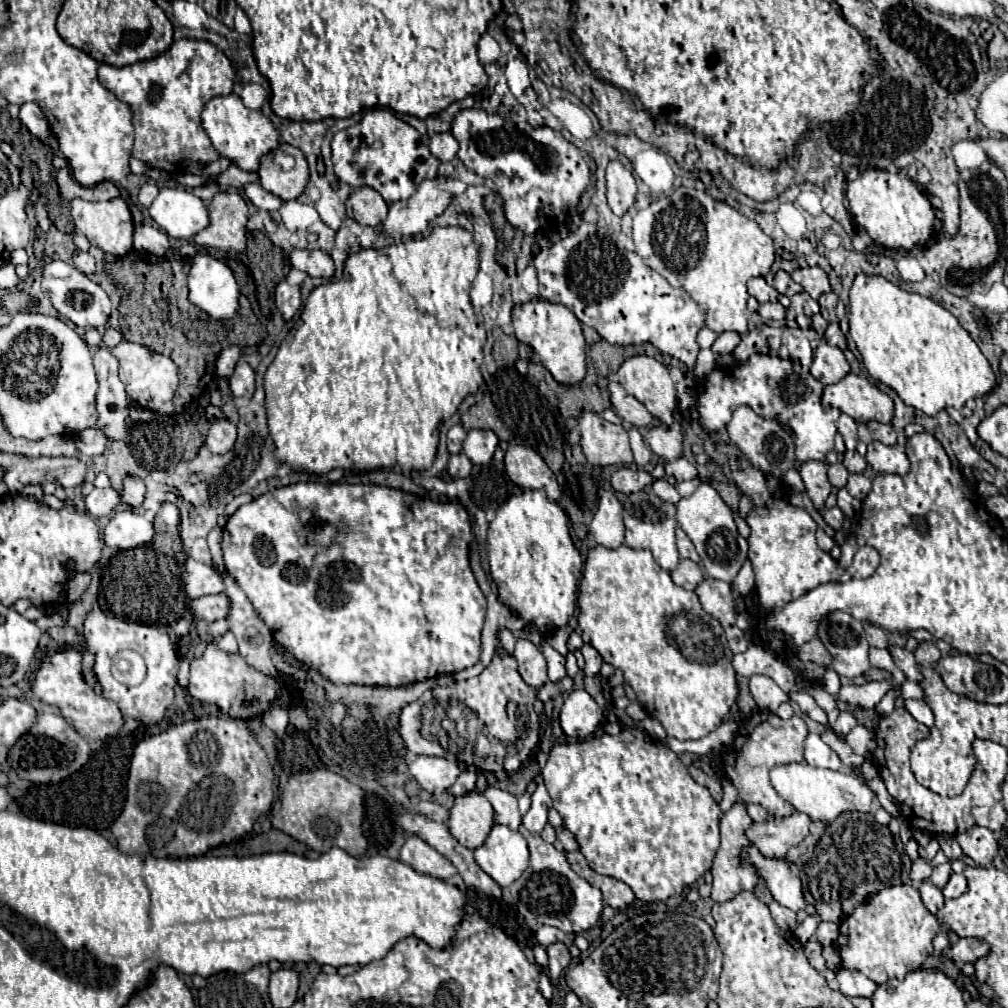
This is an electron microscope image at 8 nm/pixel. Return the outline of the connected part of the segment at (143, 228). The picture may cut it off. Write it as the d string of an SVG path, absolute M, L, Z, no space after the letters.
M138 224L134 228L134 248L154 256L164 256L170 244L168 244L166 232L160 232L158 228L152 228L150 224Z

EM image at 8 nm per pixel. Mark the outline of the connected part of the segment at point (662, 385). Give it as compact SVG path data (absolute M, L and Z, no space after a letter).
M632 356L618 370L618 382L640 402L654 402L654 416L672 426L680 420L674 382L668 368L648 356Z

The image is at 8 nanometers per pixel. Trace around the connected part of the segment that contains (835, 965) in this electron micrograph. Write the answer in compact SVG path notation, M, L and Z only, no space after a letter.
M828 946L824 948L824 958L826 958L826 964L830 970L838 970L840 968L840 956L838 956L838 950L834 946Z

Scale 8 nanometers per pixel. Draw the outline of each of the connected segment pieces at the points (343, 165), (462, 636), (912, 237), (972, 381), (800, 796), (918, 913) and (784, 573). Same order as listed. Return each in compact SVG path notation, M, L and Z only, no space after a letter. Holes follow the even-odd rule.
M386 108L368 110L358 124L340 130L332 138L332 162L342 182L352 188L370 186L380 192L386 202L408 200L422 180L438 176L440 164L428 150L426 138Z
M296 482L292 486L276 488L250 504L240 506L226 522L222 536L224 564L230 576L238 582L242 592L250 598L258 616L270 628L274 640L282 644L302 664L318 670L324 678L334 684L362 684L362 686L406 686L438 674L460 672L478 662L480 654L480 630L486 616L486 598L480 592L468 562L468 544L472 540L470 518L462 504L456 502L432 502L402 490L394 490L378 484L330 484L322 486L316 482ZM310 506L316 506L312 512Z
M866 168L856 180L848 182L846 198L854 222L862 226L876 244L910 250L916 244L926 244L932 234L934 208L928 196L922 194L910 178L900 178L888 170Z
M856 276L850 288L850 336L862 354L862 362L868 374L874 380L890 386L906 406L922 410L928 416L938 414L946 406L962 408L966 400L988 394L996 384L996 376L988 360L970 338L970 334L946 308L930 298L906 292L882 276Z
M806 762L778 766L772 772L772 784L778 794L788 800L798 812L808 814L812 820L836 820L844 812L872 812L876 794L864 784L862 778L850 776L846 772L832 772L826 768L812 768Z
M900 884L884 888L882 892L866 898L862 906L854 908L854 912L840 922L838 948L842 968L858 970L876 984L884 984L890 978L902 980L906 972L918 970L932 954L932 938L938 930L938 918L928 912L914 886Z
M780 498L772 502L768 508L752 508L746 522L750 526L748 558L756 574L754 594L758 596L758 610L762 612L760 614L762 618L766 618L772 610L782 608L790 600L796 600L798 596L806 594L808 590L820 584L834 582L834 580L866 578L874 574L874 568L878 568L878 560L880 560L878 552L874 552L874 548L870 546L862 546L856 552L850 568L842 572L838 562L830 554L818 548L816 536L814 536L818 526L812 520L812 516L804 508L792 506Z

